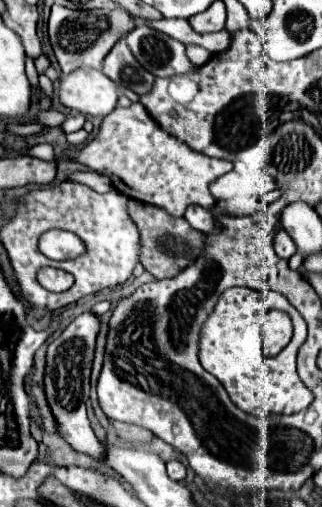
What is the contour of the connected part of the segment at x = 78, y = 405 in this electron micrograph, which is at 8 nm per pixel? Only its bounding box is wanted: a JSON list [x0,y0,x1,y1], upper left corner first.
[44,311,106,461]

